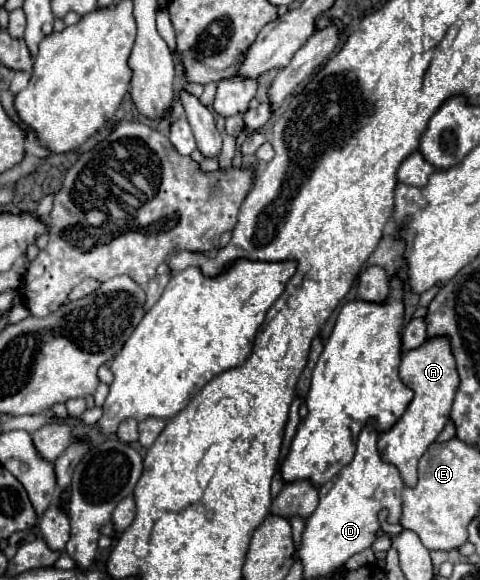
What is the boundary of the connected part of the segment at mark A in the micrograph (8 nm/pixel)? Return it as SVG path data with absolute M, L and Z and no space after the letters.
M447 335L429 337L423 345L405 351L399 367L399 377L413 389L415 395L405 413L401 415L401 419L391 429L379 435L379 453L387 463L399 469L405 485L415 485L417 463L449 421L453 397L459 387L459 373L451 351L451 339Z

